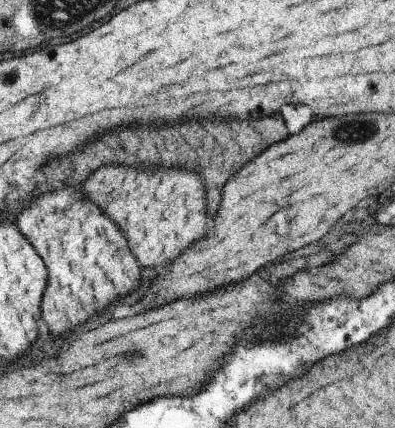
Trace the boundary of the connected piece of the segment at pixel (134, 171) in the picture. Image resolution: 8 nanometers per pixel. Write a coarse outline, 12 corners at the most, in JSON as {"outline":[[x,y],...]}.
{"outline":[[103,166],[81,192],[138,263],[171,262],[207,232],[191,170]]}

